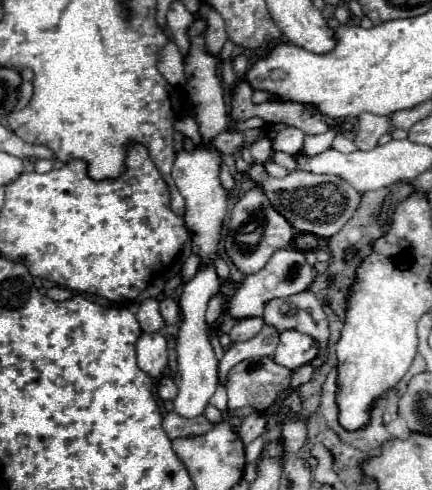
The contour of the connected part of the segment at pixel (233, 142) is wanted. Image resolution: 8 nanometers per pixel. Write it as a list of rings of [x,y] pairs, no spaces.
[[[248,130],[248,132],[220,132],[216,138],[212,138],[212,146],[220,154],[232,154],[236,148],[240,148],[244,142],[254,142],[264,130]]]

